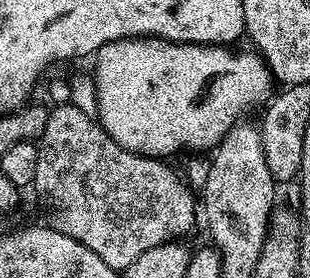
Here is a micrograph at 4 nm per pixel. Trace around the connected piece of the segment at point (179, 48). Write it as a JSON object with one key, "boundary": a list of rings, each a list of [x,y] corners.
{"boundary":[[[133,36],[129,40],[116,40],[107,42],[95,53],[92,61],[91,75],[94,80],[95,90],[97,91],[97,117],[96,121],[101,125],[101,129],[110,136],[116,144],[123,146],[128,152],[137,152],[140,156],[151,156],[154,158],[170,158],[176,152],[181,152],[184,148],[190,148],[193,152],[205,152],[217,147],[221,140],[236,124],[242,123],[245,116],[252,108],[260,109],[262,105],[270,99],[272,90],[275,87],[272,72],[269,71],[268,64],[256,51],[233,52],[232,47],[220,44],[172,44],[170,40],[160,40],[154,36]]]}

